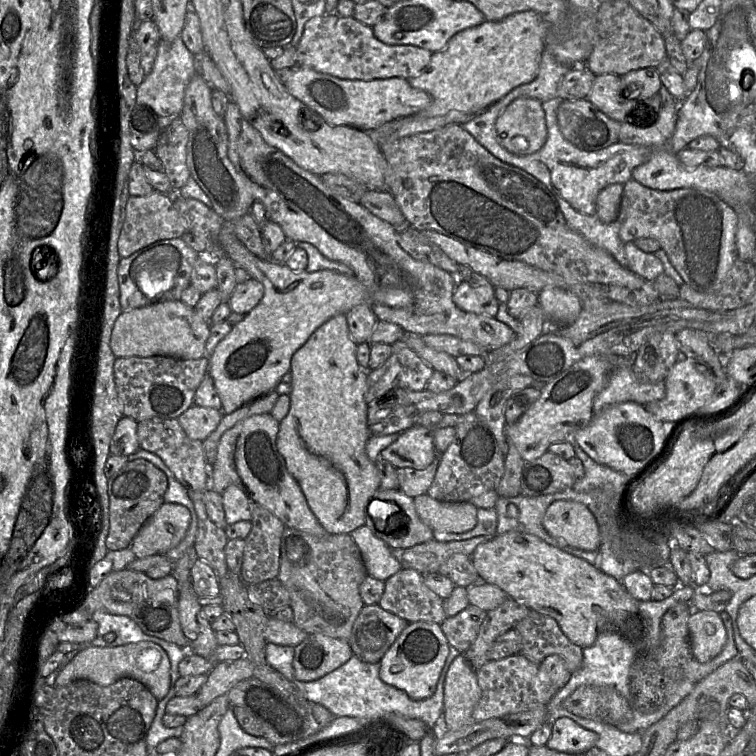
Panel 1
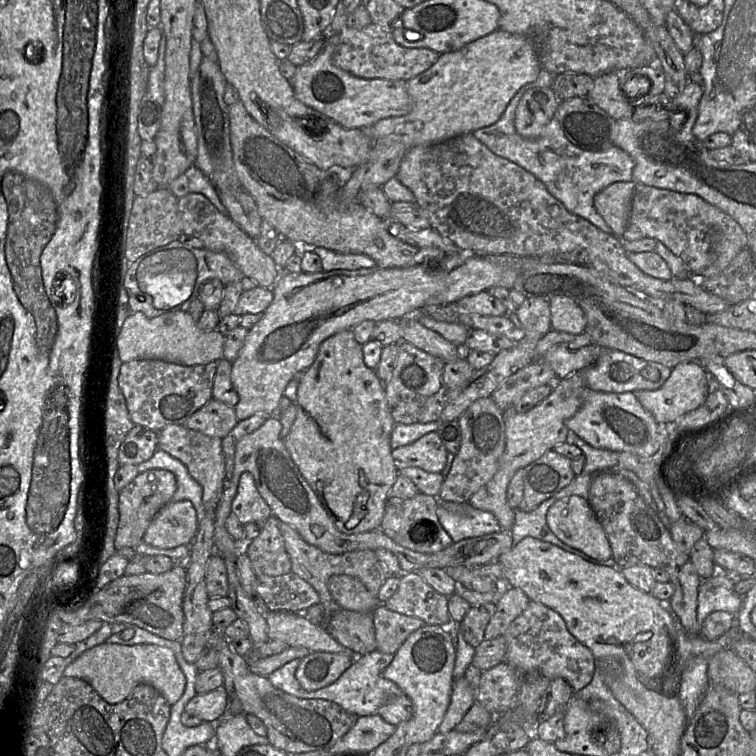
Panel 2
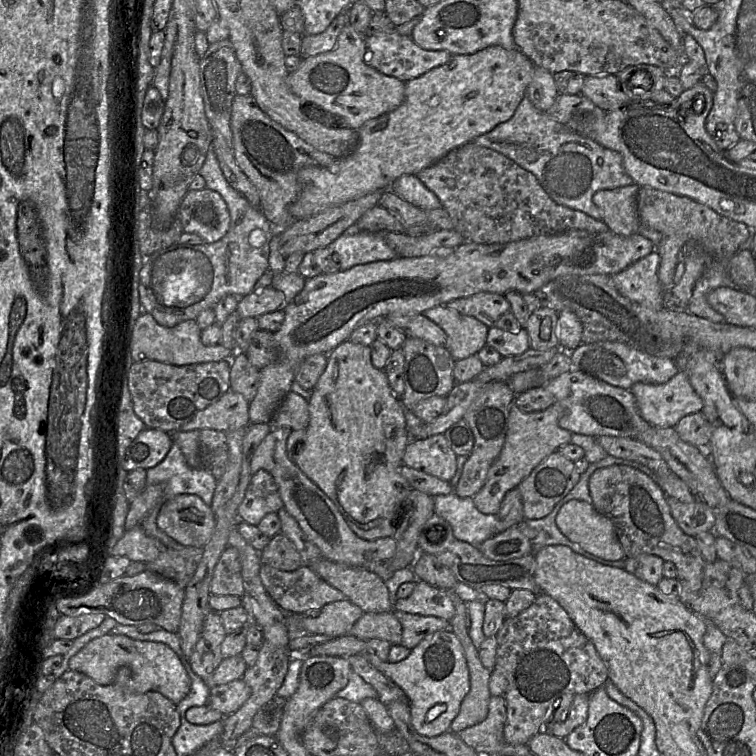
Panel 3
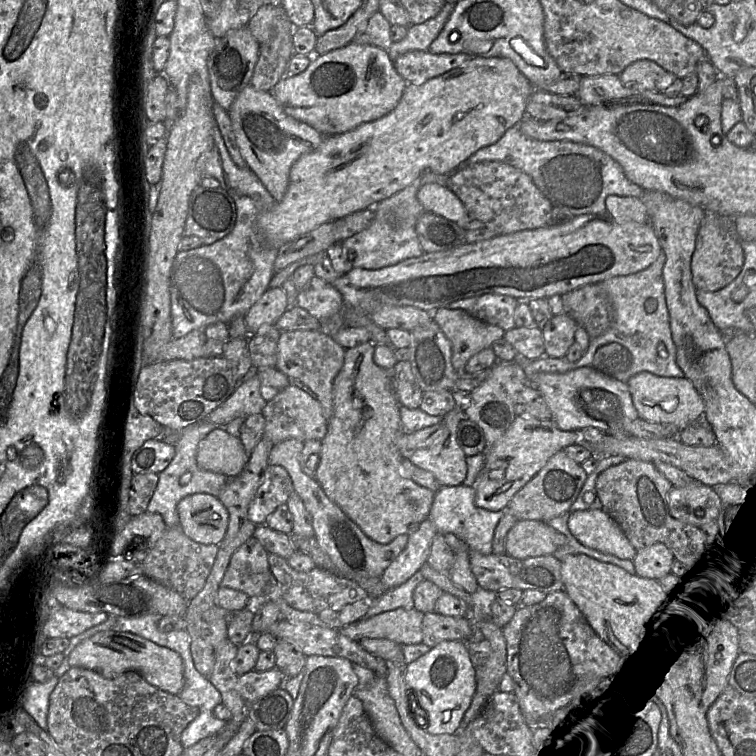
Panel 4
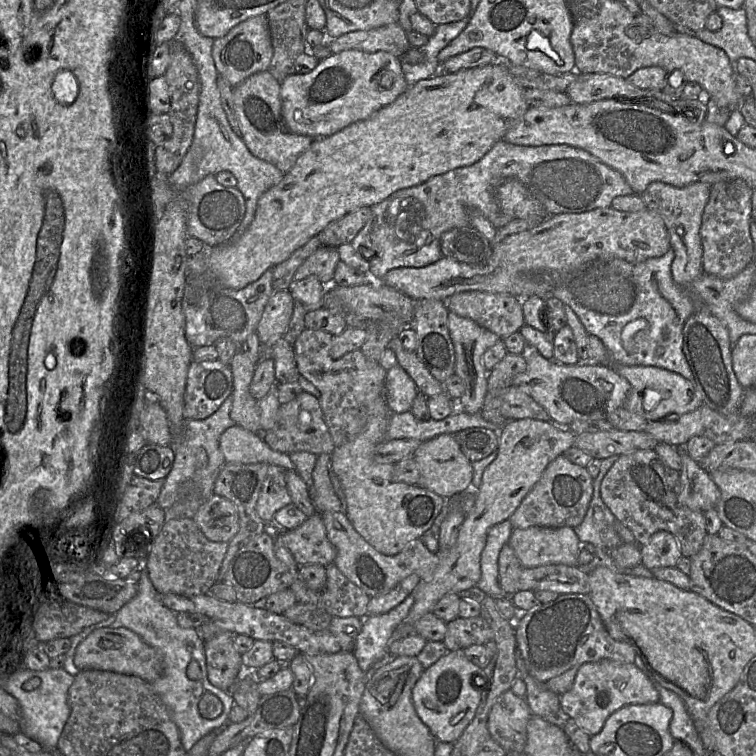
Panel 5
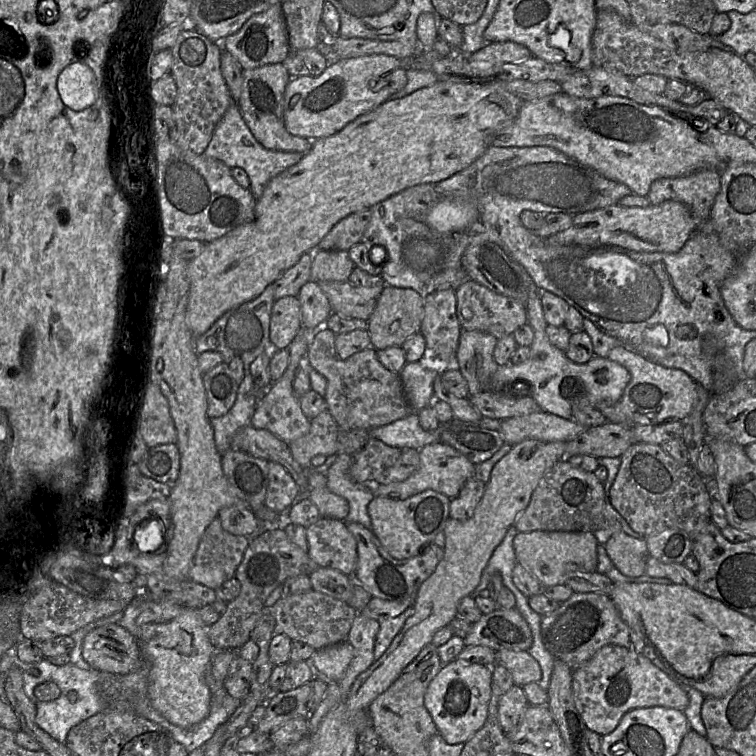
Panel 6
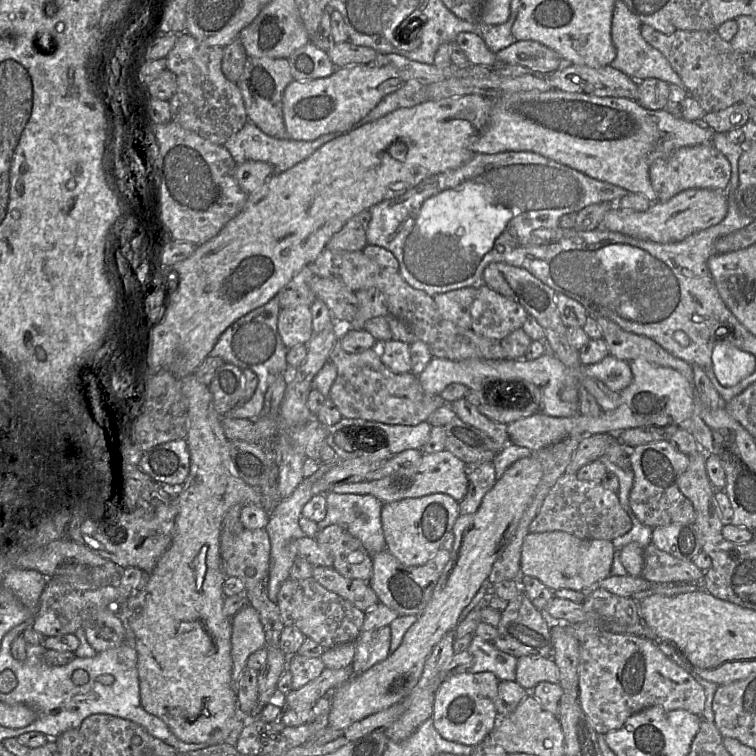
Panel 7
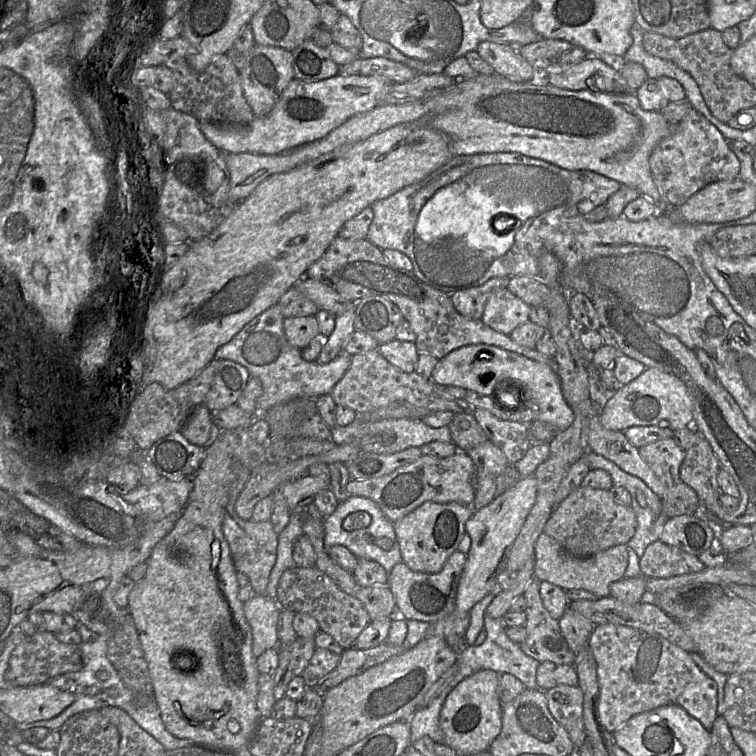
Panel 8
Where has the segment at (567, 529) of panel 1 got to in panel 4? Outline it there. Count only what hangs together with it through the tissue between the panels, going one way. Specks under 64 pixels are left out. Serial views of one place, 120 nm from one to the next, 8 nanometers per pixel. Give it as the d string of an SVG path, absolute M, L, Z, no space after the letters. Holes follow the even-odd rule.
M602 509L572 512L567 524L577 541L588 548L628 560L637 553L618 523Z

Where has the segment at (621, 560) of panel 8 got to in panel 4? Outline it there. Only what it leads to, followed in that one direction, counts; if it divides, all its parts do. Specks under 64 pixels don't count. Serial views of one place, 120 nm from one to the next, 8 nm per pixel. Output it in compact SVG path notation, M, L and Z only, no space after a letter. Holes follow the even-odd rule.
M522 520L507 534L505 555L516 559L553 556L565 543L565 535L545 522Z

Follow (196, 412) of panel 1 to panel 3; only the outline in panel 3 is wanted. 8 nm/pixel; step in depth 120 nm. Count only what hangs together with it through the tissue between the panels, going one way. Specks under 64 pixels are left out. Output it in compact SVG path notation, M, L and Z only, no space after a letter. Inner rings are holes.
M229 389L227 393L225 393L218 401L208 406L206 409L198 412L189 422L182 425L175 432L167 432L171 433L171 436L178 432L188 432L192 430L200 430L200 429L212 429L216 431L221 431L224 433L231 432L240 428L246 428L249 421L249 403L243 395L236 393Z

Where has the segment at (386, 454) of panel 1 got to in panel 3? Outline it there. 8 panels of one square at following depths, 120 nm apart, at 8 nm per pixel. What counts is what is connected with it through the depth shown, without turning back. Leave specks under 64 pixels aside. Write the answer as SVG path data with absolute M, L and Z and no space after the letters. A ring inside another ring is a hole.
M443 434L411 440L406 446L402 462L448 482L457 470L457 455Z

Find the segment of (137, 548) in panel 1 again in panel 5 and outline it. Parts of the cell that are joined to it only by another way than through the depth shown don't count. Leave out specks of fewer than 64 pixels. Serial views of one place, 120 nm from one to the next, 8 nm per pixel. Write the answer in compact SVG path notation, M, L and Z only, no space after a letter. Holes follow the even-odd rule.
M216 494L203 501L192 519L203 534L215 542L229 542L239 531L239 515L235 505Z

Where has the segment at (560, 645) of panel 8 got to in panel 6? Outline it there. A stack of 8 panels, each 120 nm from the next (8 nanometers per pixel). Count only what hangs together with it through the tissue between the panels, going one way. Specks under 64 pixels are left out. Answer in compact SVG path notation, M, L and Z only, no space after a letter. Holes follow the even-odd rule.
M499 608L483 614L463 640L465 647L485 646L494 651L528 652L533 644L533 635L528 622L516 608Z

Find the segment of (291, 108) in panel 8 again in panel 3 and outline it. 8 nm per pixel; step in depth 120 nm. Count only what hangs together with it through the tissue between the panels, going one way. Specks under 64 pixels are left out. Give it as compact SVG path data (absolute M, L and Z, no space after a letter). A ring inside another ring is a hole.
M348 24L339 34L334 49L302 59L298 70L288 75L288 87L308 106L317 106L342 118L348 128L359 130L365 122L398 108L405 99L405 82L369 66L365 62L366 53L365 38Z

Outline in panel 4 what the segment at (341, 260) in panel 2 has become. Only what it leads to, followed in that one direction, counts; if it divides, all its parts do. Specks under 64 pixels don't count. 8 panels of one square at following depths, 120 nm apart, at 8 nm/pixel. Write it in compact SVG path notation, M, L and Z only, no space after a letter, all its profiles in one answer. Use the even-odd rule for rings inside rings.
M425 172L406 188L377 203L373 207L375 217L370 226L341 242L344 255L352 253L353 267L377 270L424 254L416 233L416 222L426 211L417 199L417 192L427 183L445 186L448 177L449 174Z

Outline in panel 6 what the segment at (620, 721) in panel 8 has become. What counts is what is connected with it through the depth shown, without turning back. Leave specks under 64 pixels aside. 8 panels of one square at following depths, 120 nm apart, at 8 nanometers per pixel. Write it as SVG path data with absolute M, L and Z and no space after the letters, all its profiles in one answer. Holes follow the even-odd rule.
M606 645L573 672L572 692L576 708L585 725L601 736L611 733L630 710L665 707L684 711L688 693L651 660L633 649Z

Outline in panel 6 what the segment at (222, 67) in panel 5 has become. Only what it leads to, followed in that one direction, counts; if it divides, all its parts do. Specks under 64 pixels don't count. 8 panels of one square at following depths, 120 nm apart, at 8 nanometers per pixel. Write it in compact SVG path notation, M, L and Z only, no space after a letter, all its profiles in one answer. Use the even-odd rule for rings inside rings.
M282 4L272 5L267 10L254 14L238 31L227 36L220 44L223 50L228 51L241 64L243 70L283 63L291 50Z

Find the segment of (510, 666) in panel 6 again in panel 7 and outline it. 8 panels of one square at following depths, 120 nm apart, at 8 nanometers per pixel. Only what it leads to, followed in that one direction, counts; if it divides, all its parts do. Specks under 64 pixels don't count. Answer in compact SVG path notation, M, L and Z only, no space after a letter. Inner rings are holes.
M541 656L517 658L516 682L526 690L532 690L540 682L559 683L560 673L554 659Z

